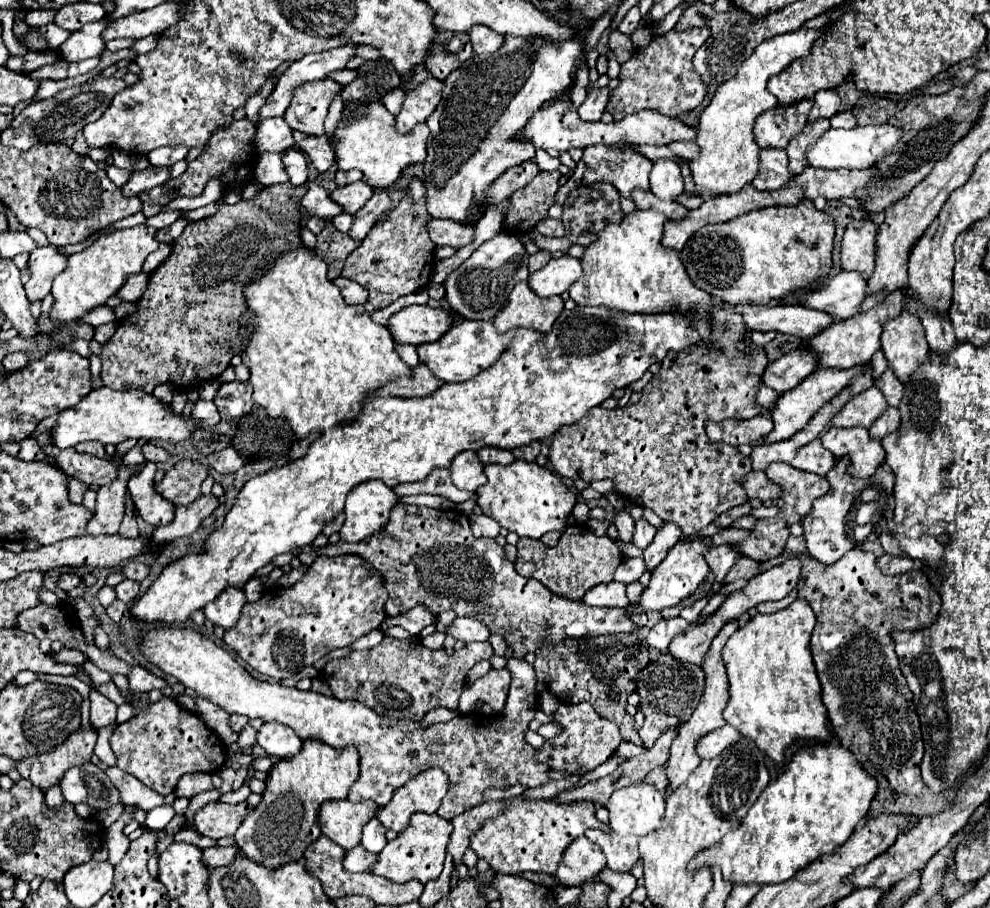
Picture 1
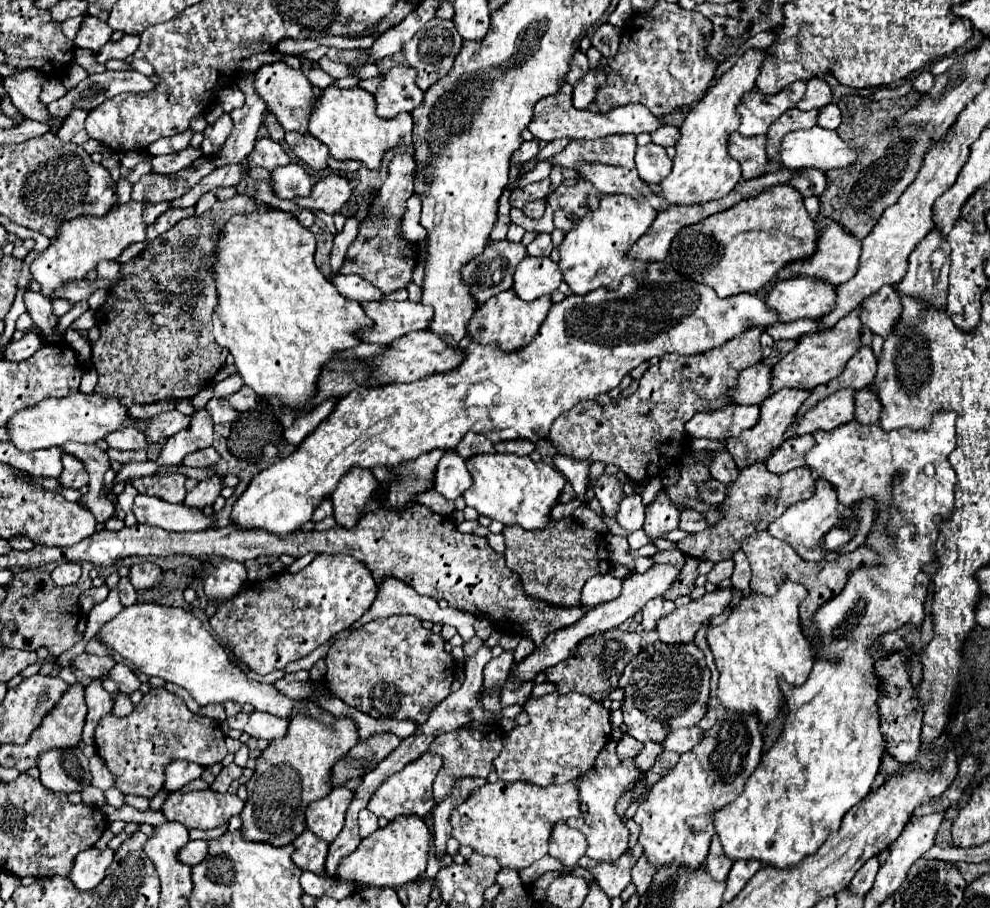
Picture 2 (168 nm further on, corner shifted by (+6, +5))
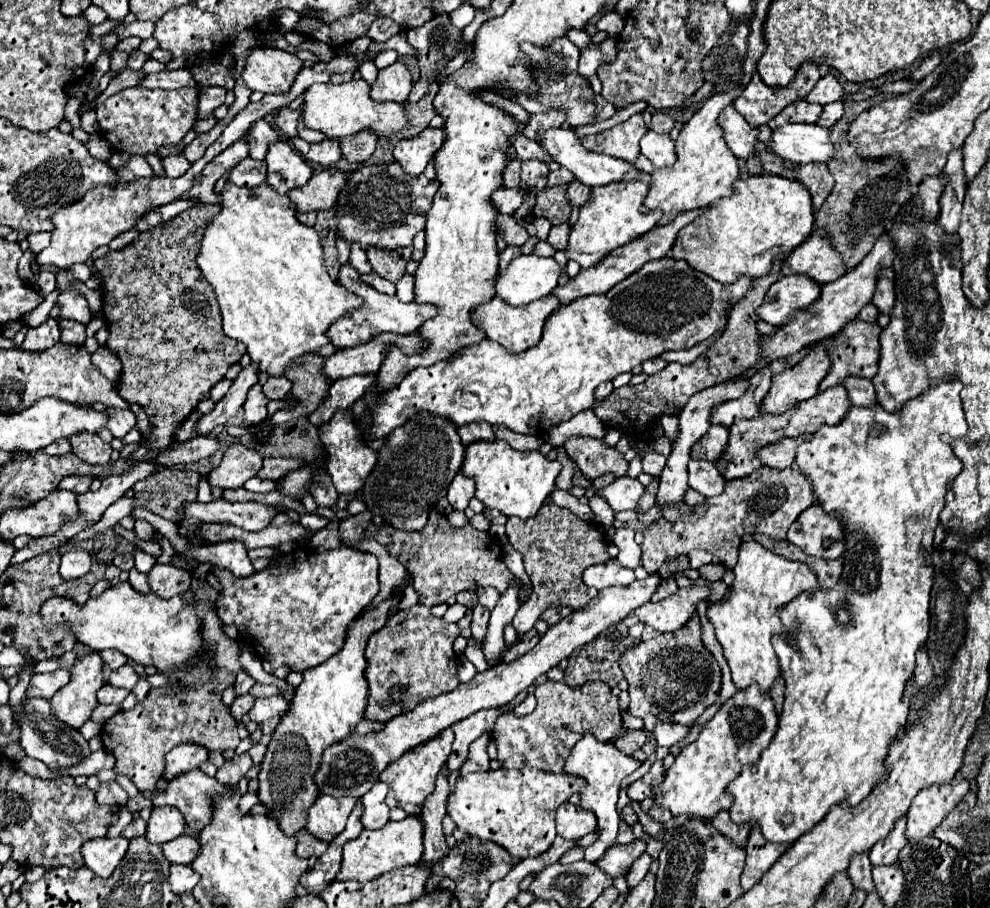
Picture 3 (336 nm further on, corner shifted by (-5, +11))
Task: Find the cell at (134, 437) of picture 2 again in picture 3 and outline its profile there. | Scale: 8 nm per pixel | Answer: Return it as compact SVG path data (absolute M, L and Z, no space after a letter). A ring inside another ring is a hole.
M108 407L108 429L116 439L124 439L126 433L130 433L132 429L136 429L136 415L130 409L112 409Z

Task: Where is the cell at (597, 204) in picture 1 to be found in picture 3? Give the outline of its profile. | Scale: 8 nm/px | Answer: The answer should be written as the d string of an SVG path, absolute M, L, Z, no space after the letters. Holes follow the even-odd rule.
M572 181L568 185L568 191L566 191L566 197L570 201L572 207L582 207L584 203L588 203L588 197L592 197L592 187L584 185L582 181Z

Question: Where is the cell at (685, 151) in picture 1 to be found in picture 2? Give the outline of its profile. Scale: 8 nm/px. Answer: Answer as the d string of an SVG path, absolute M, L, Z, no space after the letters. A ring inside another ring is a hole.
M663 123L655 133L651 133L651 141L661 147L671 147L677 143L677 139L679 139L679 129L667 123Z

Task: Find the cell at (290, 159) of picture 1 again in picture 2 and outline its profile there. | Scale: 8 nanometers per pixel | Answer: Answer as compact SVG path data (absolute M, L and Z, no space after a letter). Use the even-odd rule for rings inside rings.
M265 137L265 139L257 139L253 153L247 157L247 163L249 167L265 167L273 171L277 167L283 167L285 163L291 163L291 159L277 141Z

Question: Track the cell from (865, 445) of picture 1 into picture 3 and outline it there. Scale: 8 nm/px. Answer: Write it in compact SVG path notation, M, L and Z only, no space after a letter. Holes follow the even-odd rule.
M952 379L948 383L942 383L938 387L924 391L920 397L908 401L900 413L888 413L880 405L852 407L848 411L848 415L844 417L844 421L840 421L836 427L822 425L812 435L810 441L804 441L798 447L796 463L798 463L800 471L814 481L816 503L820 503L824 507L824 511L838 511L844 517L844 523L846 523L844 539L846 539L848 549L844 555L844 571L842 571L840 583L834 589L830 589L830 591L818 589L812 597L802 593L794 601L784 605L784 609L778 611L782 623L788 627L788 631L792 633L792 637L796 639L796 643L800 647L800 653L796 653L788 645L784 645L784 641L780 637L774 637L774 649L780 659L782 675L786 679L786 693L784 693L786 699L784 699L784 709L782 709L780 721L778 721L778 731L776 731L770 747L764 749L764 753L756 765L756 771L752 773L748 767L742 769L740 777L736 777L726 789L726 793L732 795L732 807L730 807L732 821L738 825L748 823L750 827L758 827L762 831L764 839L768 839L772 843L792 845L800 835L804 835L814 825L818 825L828 815L832 805L838 805L844 801L850 807L856 807L862 799L866 799L876 789L876 785L880 785L884 781L884 777L888 773L888 769L884 767L884 759L888 755L892 741L902 733L902 729L906 725L906 717L908 717L908 699L904 699L904 687L906 687L906 681L912 677L912 671L916 665L916 649L926 643L928 633L930 633L928 607L930 607L930 589L932 589L932 581L934 581L934 567L932 567L934 529L938 527L938 515L944 507L944 497L946 497L948 485L958 477L958 473L962 469L962 461L954 455L952 445L942 441L942 435L962 437L968 429L962 401L960 401L960 391L962 391L960 381Z

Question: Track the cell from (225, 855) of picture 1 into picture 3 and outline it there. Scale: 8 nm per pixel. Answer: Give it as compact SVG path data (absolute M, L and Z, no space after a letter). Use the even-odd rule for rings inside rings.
M182 835L182 837L176 837L174 841L164 843L162 851L170 863L190 865L200 853L200 841L196 841L196 837L192 835Z

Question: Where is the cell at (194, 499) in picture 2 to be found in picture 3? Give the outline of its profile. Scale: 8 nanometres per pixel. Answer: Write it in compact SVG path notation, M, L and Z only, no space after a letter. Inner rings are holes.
M232 445L224 451L224 457L216 469L208 473L210 487L220 489L238 489L244 485L246 479L254 477L262 467L260 453L244 447L244 445Z

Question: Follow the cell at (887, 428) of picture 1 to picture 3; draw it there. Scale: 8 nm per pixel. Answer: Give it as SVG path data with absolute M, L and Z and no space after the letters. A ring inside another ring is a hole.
M848 377L844 379L844 387L848 389L848 397L852 405L858 407L874 407L878 405L876 401L876 391L870 379L860 379L860 377Z

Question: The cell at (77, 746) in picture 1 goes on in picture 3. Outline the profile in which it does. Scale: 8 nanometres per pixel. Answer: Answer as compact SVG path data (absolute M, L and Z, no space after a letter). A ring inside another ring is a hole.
M92 653L78 657L70 675L70 683L50 699L50 705L58 721L80 729L98 707L96 693L104 685L100 655Z

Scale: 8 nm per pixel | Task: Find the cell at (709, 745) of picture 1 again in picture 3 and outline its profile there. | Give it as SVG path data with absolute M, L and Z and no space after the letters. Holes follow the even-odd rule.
M658 721L658 745L660 747L672 747L676 743L682 743L686 739L688 731L690 731L690 727Z

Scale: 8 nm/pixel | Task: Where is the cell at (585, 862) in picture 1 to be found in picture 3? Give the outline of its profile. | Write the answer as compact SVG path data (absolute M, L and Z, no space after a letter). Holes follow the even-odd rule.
M564 803L556 811L556 829L560 837L578 841L596 831L596 817L584 809L578 809L576 805Z

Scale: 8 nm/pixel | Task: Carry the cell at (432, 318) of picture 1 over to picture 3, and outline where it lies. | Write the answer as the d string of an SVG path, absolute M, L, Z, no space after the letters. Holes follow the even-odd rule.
M350 263L340 265L338 283L344 285L348 291L352 291L352 293L356 293L356 295L360 295L360 297L364 299L364 305L362 305L360 309L352 311L352 313L348 313L348 315L344 315L344 317L340 317L340 319L334 321L332 327L328 329L328 337L330 337L332 343L334 343L336 347L340 347L340 349L342 349L342 347L350 347L350 345L356 347L356 345L368 343L372 337L376 337L376 335L380 335L380 333L386 333L386 331L396 333L396 335L414 333L424 321L428 321L428 319L432 319L432 317L436 315L436 307L434 307L434 305L428 305L428 303L420 305L420 303L414 303L414 301L412 301L412 303L402 303L396 295L390 297L390 295L378 293L376 289L372 289L370 285L366 285L366 283L360 279L358 271L356 271Z

